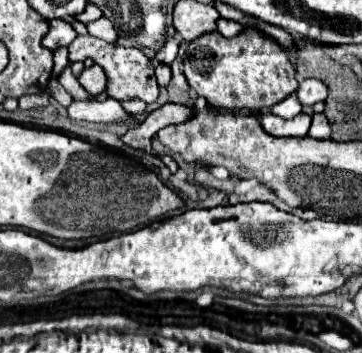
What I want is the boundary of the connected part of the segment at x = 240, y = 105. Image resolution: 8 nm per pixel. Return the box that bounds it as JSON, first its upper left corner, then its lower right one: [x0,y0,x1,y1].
[184,28,298,114]

